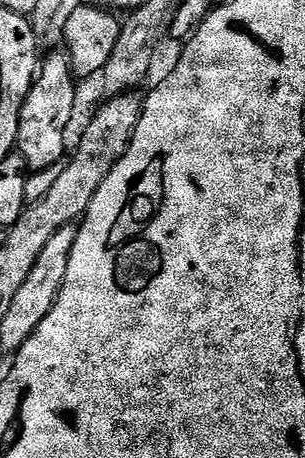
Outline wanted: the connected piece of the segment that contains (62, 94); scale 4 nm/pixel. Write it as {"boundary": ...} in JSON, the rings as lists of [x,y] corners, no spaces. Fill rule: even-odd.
{"boundary":[[[61,54],[50,55],[41,60],[40,70],[35,78],[30,92],[26,94],[26,100],[20,113],[18,122],[17,154],[22,156],[27,168],[31,172],[45,173],[52,167],[61,164],[66,149],[66,130],[74,119],[74,102],[78,95],[74,92],[76,76],[70,70],[67,60]]]}

